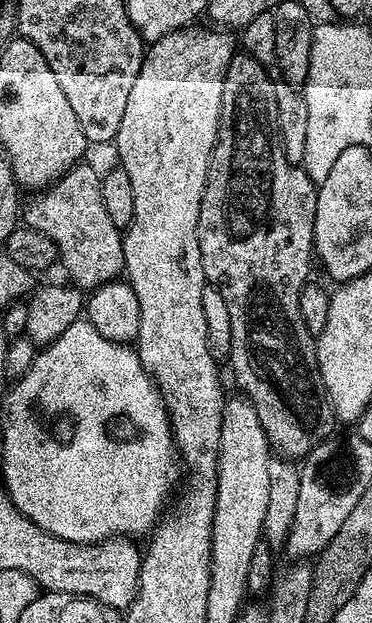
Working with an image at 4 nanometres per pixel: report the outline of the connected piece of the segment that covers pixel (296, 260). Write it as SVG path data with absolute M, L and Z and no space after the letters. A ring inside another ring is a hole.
M240 50L235 53L228 67L222 90L222 110L220 111L220 129L216 135L216 145L210 158L206 186L200 203L198 214L198 246L200 247L200 261L204 271L204 279L213 288L217 288L226 298L226 311L230 314L230 354L228 360L232 364L232 372L240 383L239 391L251 402L254 410L258 410L258 422L262 422L262 430L266 430L266 438L273 449L276 448L281 457L303 458L317 448L323 440L333 435L334 413L328 395L324 393L324 383L320 377L320 367L316 361L316 342L314 336L308 332L306 322L299 310L299 300L305 285L309 283L308 271L314 268L314 218L316 217L317 184L304 173L303 167L294 166L286 158L284 147L280 145L281 130L278 126L278 102L276 101L277 85L272 84L268 77L269 69Z

